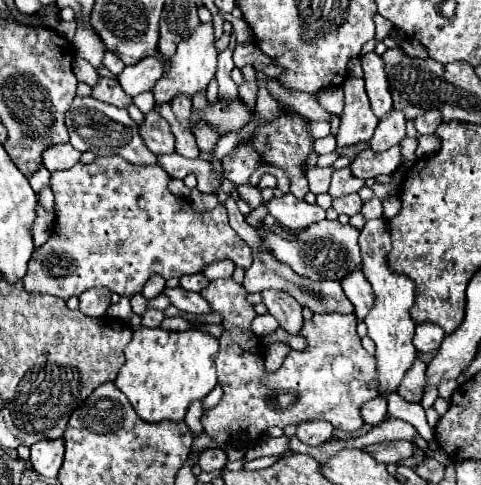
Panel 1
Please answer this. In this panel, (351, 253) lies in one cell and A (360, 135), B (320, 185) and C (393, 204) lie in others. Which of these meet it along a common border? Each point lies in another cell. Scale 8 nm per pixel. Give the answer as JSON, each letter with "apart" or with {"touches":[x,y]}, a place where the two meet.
{"A":"apart","B":"apart","C":"apart"}

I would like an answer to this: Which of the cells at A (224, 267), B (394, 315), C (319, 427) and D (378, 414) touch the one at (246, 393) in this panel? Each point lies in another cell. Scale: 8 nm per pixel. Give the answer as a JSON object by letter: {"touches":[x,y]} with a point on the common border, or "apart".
{"A":{"touches":[220,278]},"B":{"touches":[374,376]},"C":{"touches":[319,419]},"D":{"touches":[360,408]}}

